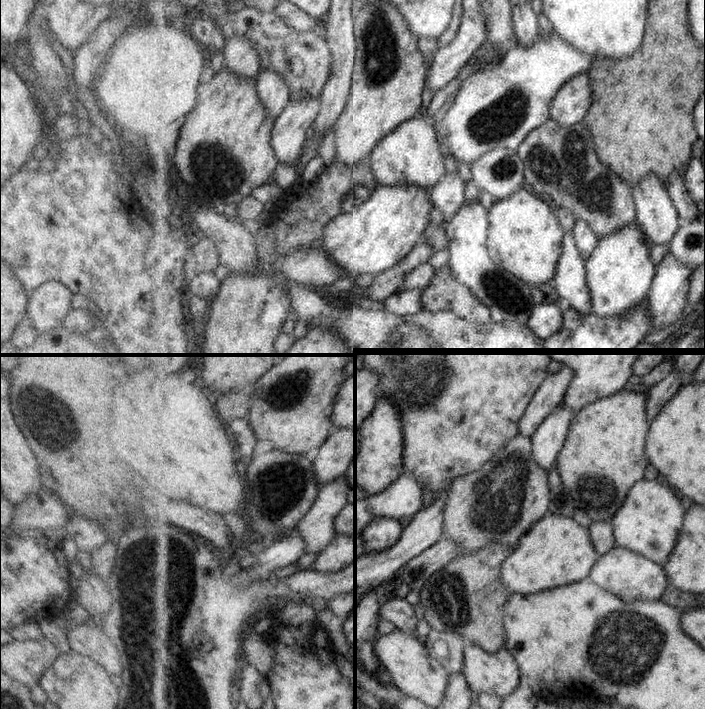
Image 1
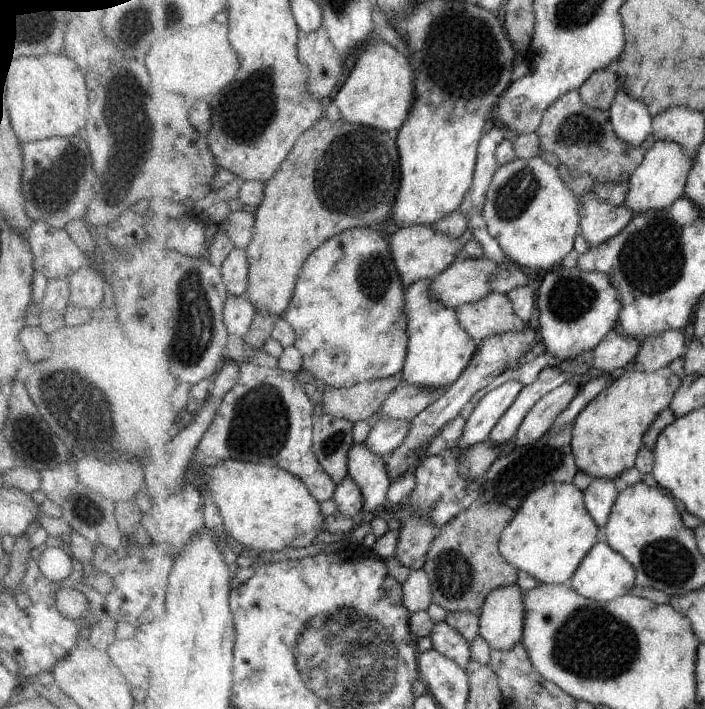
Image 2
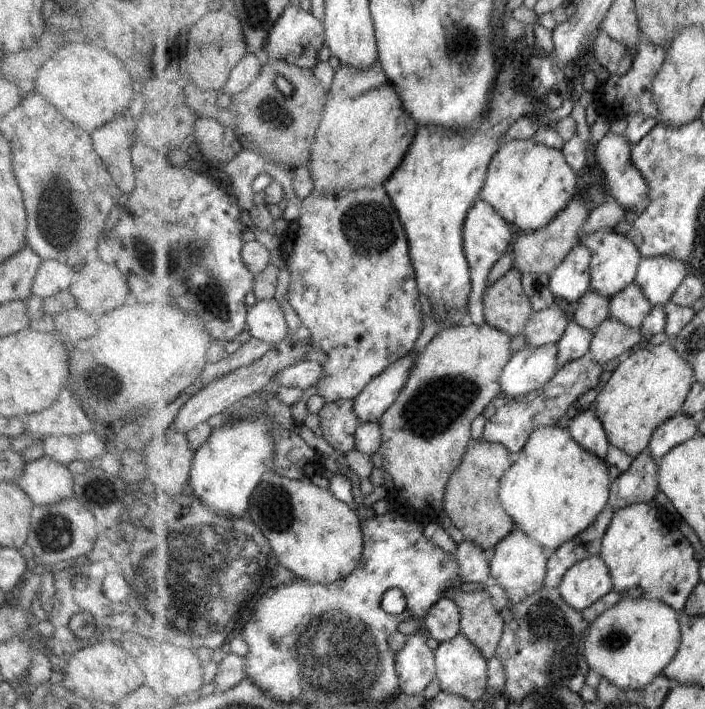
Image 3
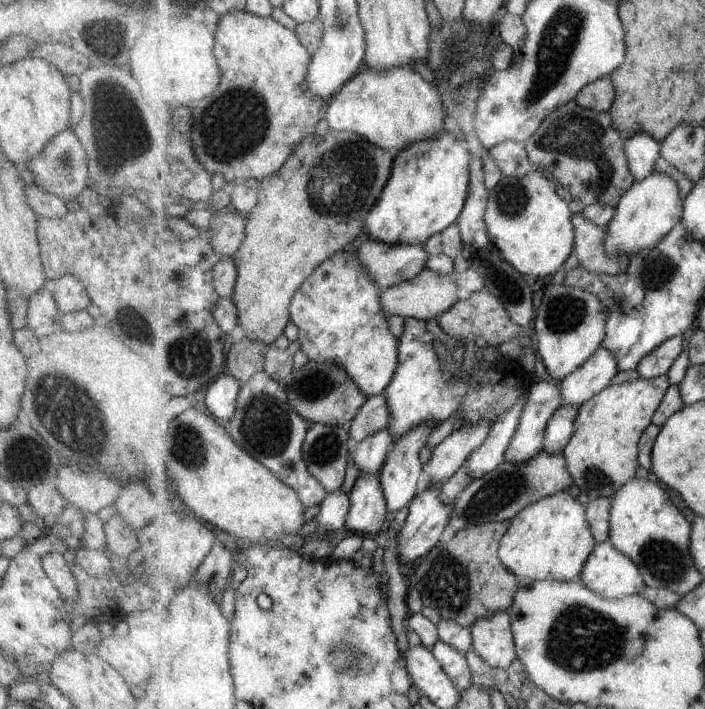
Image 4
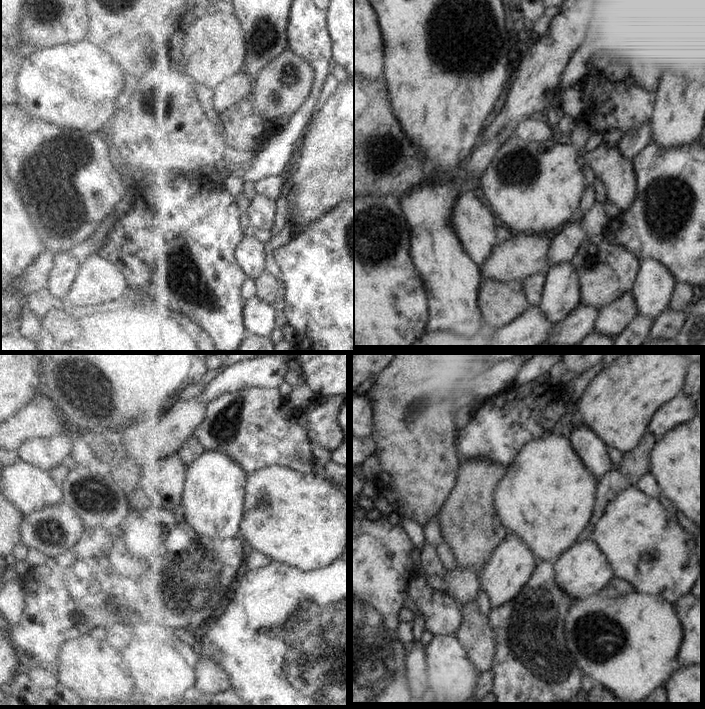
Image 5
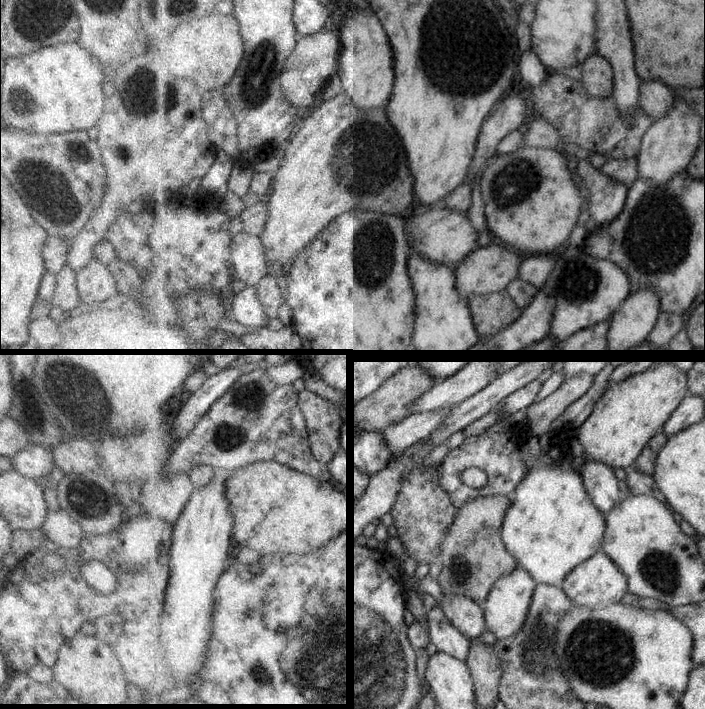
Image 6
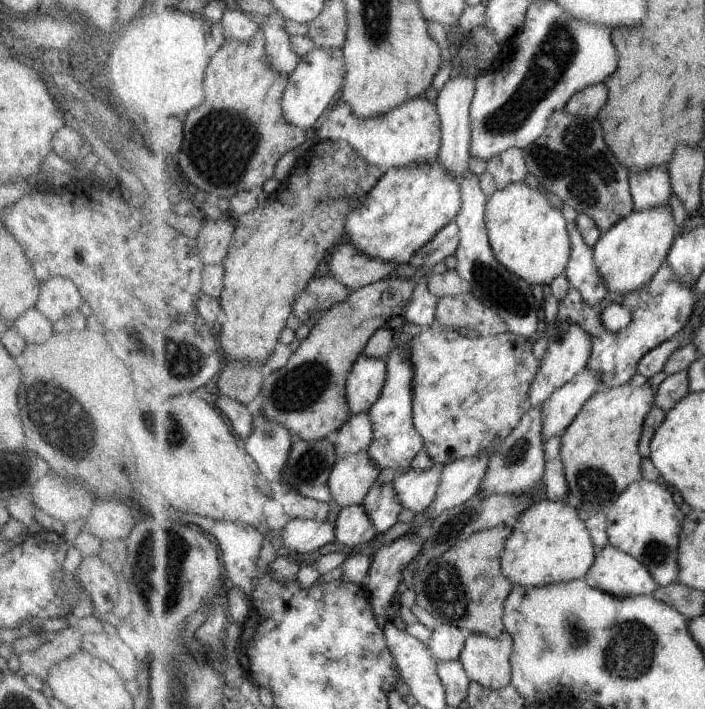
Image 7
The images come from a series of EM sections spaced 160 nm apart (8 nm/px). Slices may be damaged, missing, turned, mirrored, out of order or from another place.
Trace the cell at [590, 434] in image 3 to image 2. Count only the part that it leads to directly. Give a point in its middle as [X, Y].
[601, 495]

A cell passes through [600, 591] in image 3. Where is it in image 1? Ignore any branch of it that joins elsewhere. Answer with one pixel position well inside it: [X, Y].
[634, 578]

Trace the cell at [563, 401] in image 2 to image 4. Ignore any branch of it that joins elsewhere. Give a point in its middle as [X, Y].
[544, 401]

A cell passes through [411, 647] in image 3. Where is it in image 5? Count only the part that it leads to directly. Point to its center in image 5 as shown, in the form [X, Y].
[417, 661]

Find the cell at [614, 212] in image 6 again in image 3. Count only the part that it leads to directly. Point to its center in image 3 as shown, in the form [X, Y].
[627, 184]

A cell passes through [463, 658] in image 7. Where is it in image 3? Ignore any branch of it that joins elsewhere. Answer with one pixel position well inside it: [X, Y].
[520, 565]

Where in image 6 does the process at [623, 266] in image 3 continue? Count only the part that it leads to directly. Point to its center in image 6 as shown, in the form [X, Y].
[589, 290]

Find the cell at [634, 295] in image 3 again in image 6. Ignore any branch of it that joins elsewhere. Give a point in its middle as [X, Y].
[590, 345]

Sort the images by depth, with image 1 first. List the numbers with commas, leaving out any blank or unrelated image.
1, 7, 4, 2, 6, 5, 3

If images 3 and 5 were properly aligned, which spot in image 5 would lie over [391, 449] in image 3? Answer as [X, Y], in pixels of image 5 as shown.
[386, 442]

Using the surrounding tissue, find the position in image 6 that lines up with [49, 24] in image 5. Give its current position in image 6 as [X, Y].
[49, 23]

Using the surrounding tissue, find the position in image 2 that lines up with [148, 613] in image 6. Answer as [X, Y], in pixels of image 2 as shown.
[155, 619]

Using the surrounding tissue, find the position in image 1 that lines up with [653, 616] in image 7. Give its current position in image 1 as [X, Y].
[657, 615]

